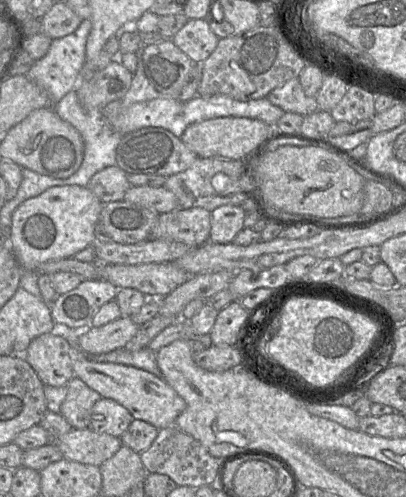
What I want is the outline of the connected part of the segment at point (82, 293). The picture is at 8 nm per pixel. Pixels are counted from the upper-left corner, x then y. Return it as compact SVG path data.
M101 279L83 280L75 289L56 296L51 315L57 325L87 329L100 307L115 300L118 288Z

